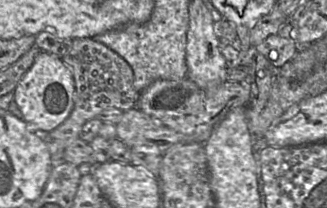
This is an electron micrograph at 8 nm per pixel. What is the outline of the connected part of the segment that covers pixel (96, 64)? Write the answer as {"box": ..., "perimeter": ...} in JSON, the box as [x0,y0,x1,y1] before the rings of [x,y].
{"box":[46,38,139,161],"perimeter":[[[92,38],[74,39],[70,50],[62,58],[70,68],[74,83],[74,106],[67,119],[56,129],[46,135],[46,142],[53,161],[63,161],[65,148],[79,138],[82,126],[90,119],[96,118],[108,108],[126,111],[136,107],[139,92],[134,86],[134,73],[131,66],[116,52]]]}

